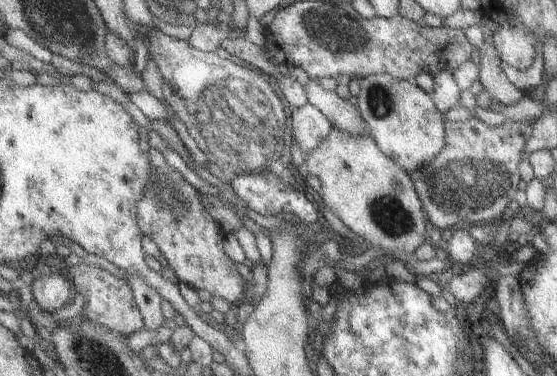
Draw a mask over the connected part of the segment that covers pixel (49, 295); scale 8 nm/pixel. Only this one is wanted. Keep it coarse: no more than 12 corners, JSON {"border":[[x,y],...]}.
{"border":[[68,272],[41,275],[32,288],[41,309],[67,307],[76,294]]}

